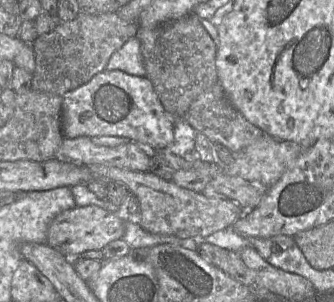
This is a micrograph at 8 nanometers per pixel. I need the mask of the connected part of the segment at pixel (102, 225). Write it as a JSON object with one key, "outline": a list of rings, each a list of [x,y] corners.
{"outline":[[[96,205],[74,207],[58,214],[49,224],[47,244],[67,258],[73,258],[90,250],[102,250],[110,242],[120,239],[125,233],[125,221],[118,213]]]}

